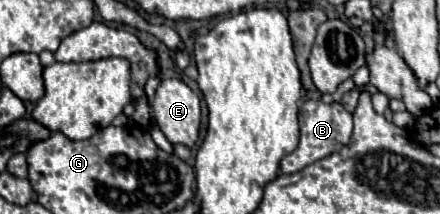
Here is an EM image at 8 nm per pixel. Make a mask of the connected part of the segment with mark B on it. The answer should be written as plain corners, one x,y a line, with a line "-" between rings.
306,100
300,104
300,144
298,148
284,156
280,160
280,172
282,174
294,174
308,164
330,156
332,152
338,152
346,142
350,140
352,134
352,114
338,102
324,104
322,100

